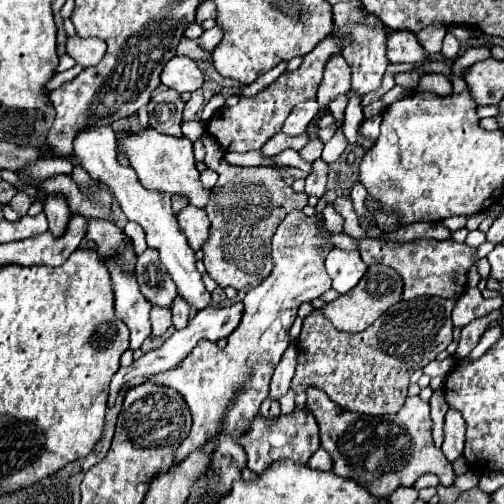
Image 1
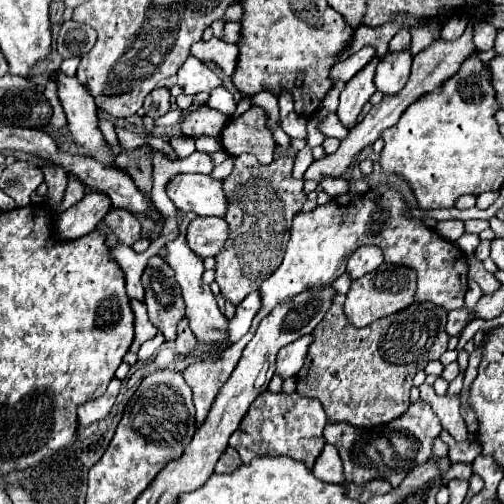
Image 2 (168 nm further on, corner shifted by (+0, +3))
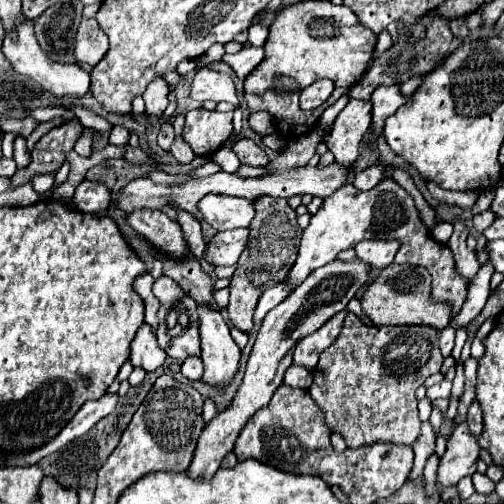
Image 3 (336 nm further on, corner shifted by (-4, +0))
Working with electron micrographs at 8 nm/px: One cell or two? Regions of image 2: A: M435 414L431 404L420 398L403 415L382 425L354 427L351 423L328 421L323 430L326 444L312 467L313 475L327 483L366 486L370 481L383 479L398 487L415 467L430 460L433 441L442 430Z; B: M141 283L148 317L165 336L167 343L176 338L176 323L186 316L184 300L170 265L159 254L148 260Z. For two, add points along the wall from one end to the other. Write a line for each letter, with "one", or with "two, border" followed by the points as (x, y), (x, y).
A: two, border (326, 443), (331, 444), (337, 451), (343, 471), (344, 483)
B: one

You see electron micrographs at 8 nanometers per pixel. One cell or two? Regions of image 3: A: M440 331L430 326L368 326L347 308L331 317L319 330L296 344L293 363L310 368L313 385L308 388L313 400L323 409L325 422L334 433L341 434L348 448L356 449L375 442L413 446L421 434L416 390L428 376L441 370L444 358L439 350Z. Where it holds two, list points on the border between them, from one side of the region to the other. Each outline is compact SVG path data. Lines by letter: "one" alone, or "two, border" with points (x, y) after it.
A: two, border (348, 312), (344, 317), (340, 333), (319, 356), (313, 370)

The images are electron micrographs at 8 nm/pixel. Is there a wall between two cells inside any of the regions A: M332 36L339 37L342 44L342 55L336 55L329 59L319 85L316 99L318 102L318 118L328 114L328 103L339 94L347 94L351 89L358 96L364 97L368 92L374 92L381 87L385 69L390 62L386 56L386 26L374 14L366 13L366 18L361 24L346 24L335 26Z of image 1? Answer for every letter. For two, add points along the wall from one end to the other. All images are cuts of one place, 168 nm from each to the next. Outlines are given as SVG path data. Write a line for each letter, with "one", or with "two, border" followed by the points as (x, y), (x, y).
A: two, border (342, 54), (342, 57), (350, 66), (350, 88)

